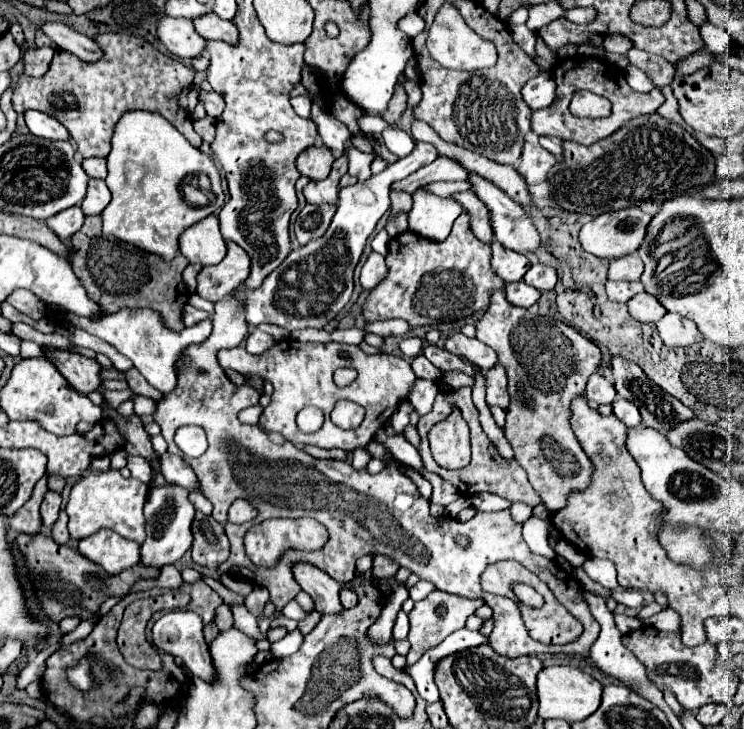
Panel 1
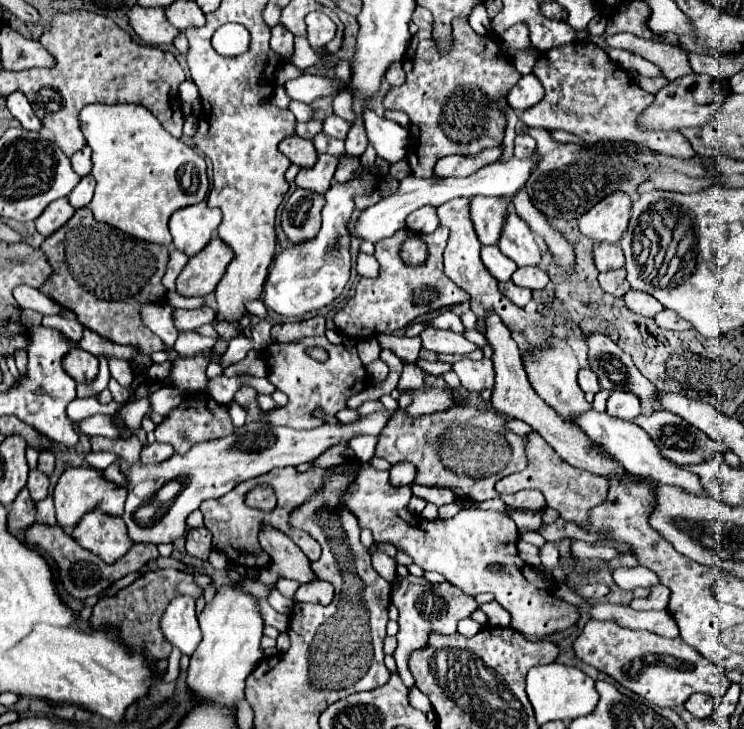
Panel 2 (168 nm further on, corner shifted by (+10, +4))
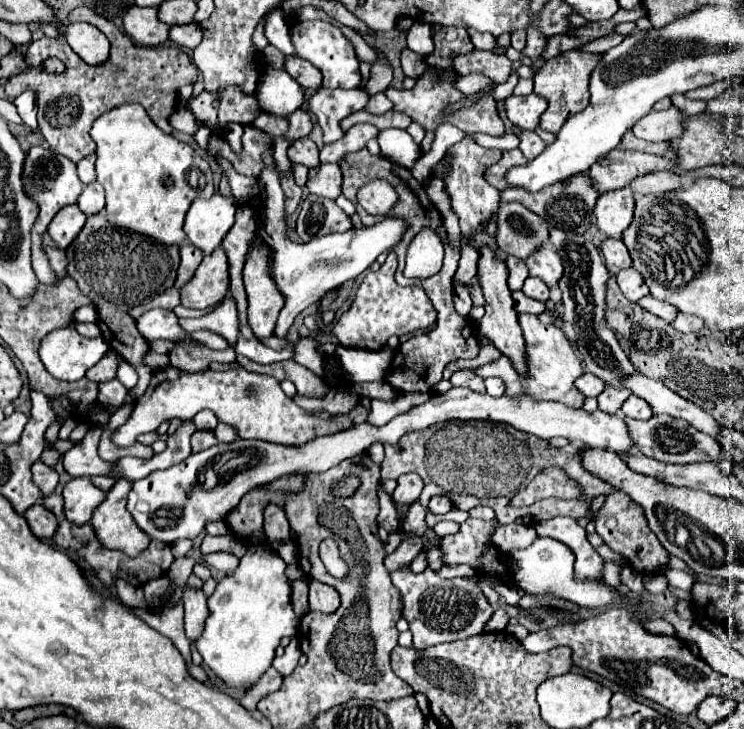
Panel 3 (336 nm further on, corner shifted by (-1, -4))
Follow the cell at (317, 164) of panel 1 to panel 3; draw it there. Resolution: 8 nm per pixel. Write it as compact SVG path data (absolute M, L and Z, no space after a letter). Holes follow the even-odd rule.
M309 137L293 141L289 145L289 149L287 149L287 157L289 157L291 163L301 163L301 165L305 165L309 169L319 165L319 149Z

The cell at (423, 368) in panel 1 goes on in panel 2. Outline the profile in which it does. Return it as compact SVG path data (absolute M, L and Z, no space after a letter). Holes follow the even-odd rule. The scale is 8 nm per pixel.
M416 359L416 365L424 371L424 373L430 373L430 375L444 375L450 371L450 365L448 363L428 363L424 359Z

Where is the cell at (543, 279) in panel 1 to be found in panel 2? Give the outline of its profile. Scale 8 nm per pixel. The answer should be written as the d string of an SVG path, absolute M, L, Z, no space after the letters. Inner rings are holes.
M518 267L512 275L512 281L528 289L544 289L548 285L548 273L540 267Z

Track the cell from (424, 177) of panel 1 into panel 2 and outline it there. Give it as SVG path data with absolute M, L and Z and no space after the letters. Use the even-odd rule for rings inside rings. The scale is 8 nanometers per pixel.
M502 147L486 149L474 157L448 155L436 163L436 177L468 177L486 163L494 163L502 155Z

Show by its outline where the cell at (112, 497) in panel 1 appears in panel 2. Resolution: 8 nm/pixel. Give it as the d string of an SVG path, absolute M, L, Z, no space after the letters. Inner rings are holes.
M68 467L62 477L58 479L58 485L54 487L54 505L56 505L56 519L58 525L66 531L74 529L78 521L94 511L100 509L102 513L110 517L120 517L124 513L124 501L126 501L126 491L122 485L116 485L110 479L104 479L104 471L92 469L92 467Z

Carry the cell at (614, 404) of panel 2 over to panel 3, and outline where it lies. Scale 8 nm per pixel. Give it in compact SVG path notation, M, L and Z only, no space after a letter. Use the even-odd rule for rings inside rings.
M631 395L621 407L621 415L631 417L631 419L649 419L653 413L651 413L651 407L647 405L647 401Z

